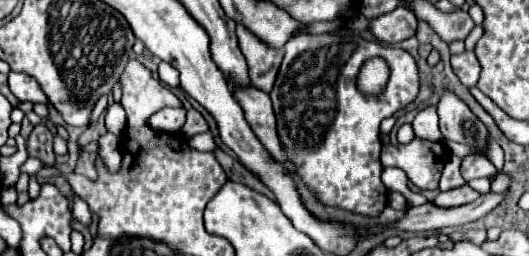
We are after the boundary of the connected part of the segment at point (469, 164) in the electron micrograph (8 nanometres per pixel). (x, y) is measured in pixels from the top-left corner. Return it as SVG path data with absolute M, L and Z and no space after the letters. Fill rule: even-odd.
M471 155L471 157L463 159L461 175L463 175L465 181L477 179L477 177L489 177L489 175L495 175L495 173L497 173L495 165L485 155Z

